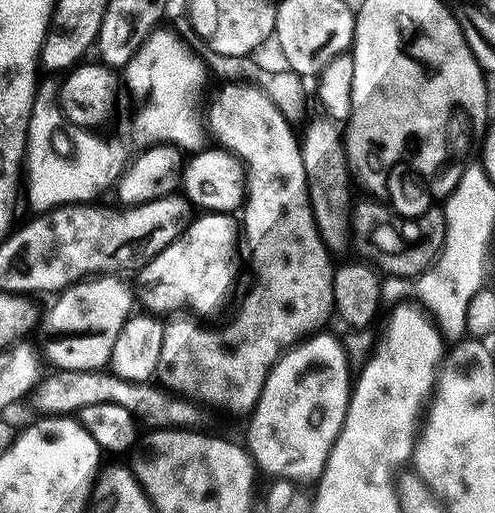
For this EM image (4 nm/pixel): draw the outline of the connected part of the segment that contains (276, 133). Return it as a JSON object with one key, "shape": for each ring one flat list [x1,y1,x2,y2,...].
{"shape":[[230,83,218,96,214,99,214,104,210,107,210,115,208,111,208,127,214,135,219,139,221,146,227,151,234,152,239,159,242,160,246,169,246,201,244,210,240,215,240,223,244,228,244,235,250,238,250,259,254,262,254,288,246,295,246,300,242,303,242,308,238,311,238,316,227,325,223,331,205,331,202,327,197,327,194,323,189,323,186,319,178,319,175,323,167,322,164,326,164,345,160,345,160,361,156,372,156,379,165,390,181,397,187,401,193,401,195,404,207,403,210,407,219,407,222,411,231,411,234,415,249,416,254,406,258,403,260,393,266,384,266,378,275,363,282,358,283,354,295,346,299,341,305,340,307,337,321,332,322,327,329,321,330,315,335,314,334,294,332,293,332,285,334,284,335,264,330,264,332,259,331,252,326,250,324,241,320,237,320,233,316,229,316,221,312,213,312,205,308,197,308,185,304,177,304,161,302,160,302,145,299,136,294,136,295,128,280,113,280,109,276,107,263,91,261,86,249,87,246,83]]}

